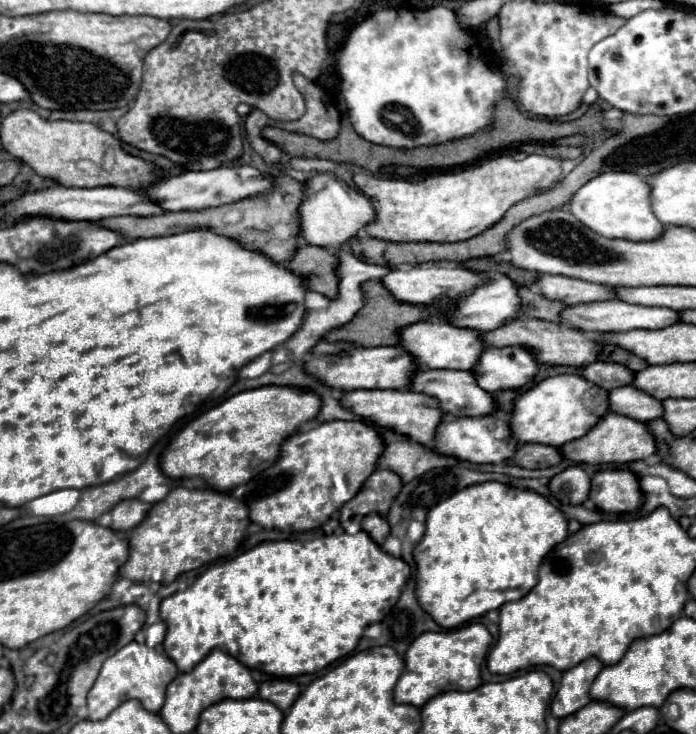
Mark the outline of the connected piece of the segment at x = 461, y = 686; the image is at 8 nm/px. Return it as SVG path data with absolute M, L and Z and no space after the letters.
M472 622L446 632L424 632L418 636L404 654L406 670L394 688L398 704L424 706L432 696L446 690L472 690L482 684L480 666L488 654L492 636L484 624Z

